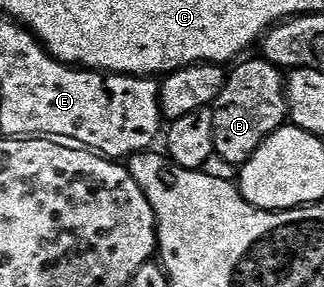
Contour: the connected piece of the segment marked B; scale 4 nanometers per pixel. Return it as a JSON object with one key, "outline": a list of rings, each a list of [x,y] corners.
{"outline":[[[243,58],[235,71],[226,77],[224,93],[213,105],[214,154],[226,163],[247,163],[254,150],[274,131],[279,131],[288,119],[286,106],[286,79],[283,72],[267,59]]]}

